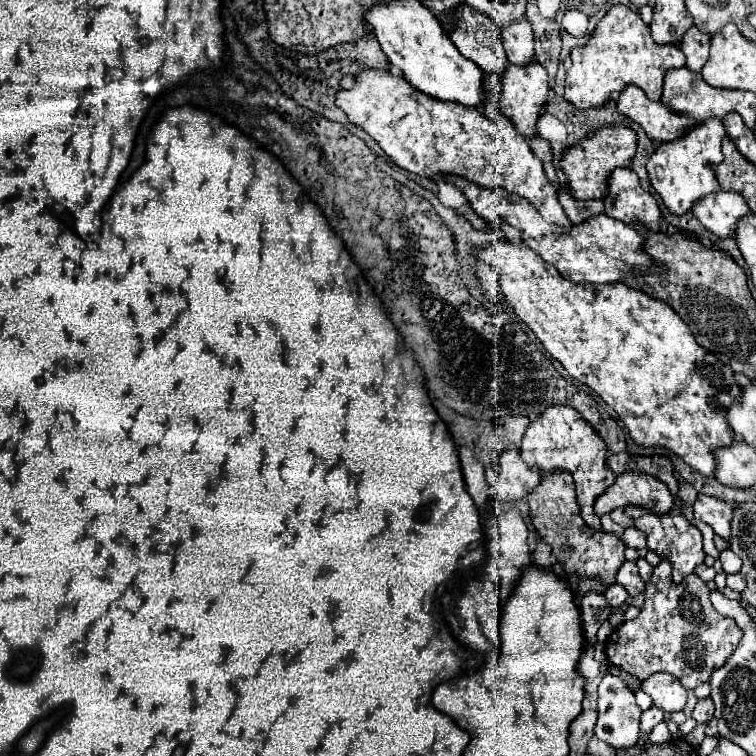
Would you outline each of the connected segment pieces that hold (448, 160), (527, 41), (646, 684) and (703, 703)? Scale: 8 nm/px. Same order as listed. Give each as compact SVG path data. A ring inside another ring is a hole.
M376 68L358 72L354 88L336 94L336 106L348 114L350 122L378 140L394 164L428 178L434 174L456 174L484 188L504 188L530 200L544 220L570 226L558 202L556 186L546 178L540 160L534 156L524 136L512 128L508 118L492 120L482 108L432 98L418 92L404 76Z
M518 20L516 24L508 24L508 28L502 28L502 42L506 56L512 64L528 64L534 60L534 36L530 22Z
M656 672L644 680L642 690L654 700L654 706L664 712L682 710L686 704L686 688L676 680L676 676L666 672Z
M704 698L704 700L698 700L694 712L692 712L692 718L698 720L698 724L706 724L714 714L714 704L710 698Z

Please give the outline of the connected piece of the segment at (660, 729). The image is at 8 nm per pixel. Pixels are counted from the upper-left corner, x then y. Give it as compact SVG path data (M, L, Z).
M662 721L653 728L646 743L647 746L652 746L652 744L660 744L668 740L671 740L671 734L666 722Z

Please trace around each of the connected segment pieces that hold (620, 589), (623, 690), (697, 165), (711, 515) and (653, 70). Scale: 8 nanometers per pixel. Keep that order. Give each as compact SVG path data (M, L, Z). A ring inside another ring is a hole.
M616 582L616 584L610 584L610 586L608 586L606 598L608 598L608 602L610 602L612 606L618 606L618 604L622 604L622 602L628 600L628 592L624 590L624 586L620 586L620 584Z
M608 672L598 686L596 736L614 748L632 748L640 738L640 714L634 692Z
M708 118L696 124L686 136L660 144L656 152L648 158L646 170L650 176L650 184L660 194L660 198L664 200L670 212L686 214L696 200L720 190L712 164L718 164L724 158L720 150L720 142L724 136L726 132L724 132L722 118Z
M698 494L696 504L694 504L694 518L706 522L714 530L714 534L728 540L730 538L730 518L732 518L734 508L736 508L734 502L716 500L712 496Z
M614 4L588 36L584 46L570 52L572 66L566 72L566 100L576 108L606 104L624 86L634 84L646 92L650 100L660 100L662 78L670 68L686 64L686 56L676 44L656 44L648 24L638 12L624 4Z

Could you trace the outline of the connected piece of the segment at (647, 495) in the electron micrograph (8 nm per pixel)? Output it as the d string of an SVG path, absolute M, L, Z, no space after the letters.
M624 472L624 476L618 476L616 482L596 498L594 512L602 516L628 504L644 506L656 514L666 514L674 506L668 486L664 486L660 480L654 476L644 476L642 472Z

